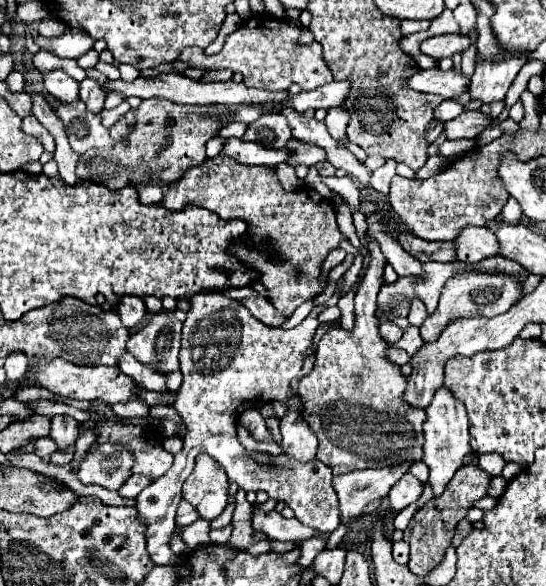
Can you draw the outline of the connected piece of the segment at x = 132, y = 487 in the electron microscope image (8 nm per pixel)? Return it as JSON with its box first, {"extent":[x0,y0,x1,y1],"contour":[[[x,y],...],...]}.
{"extent":[117,476,151,498],"contour":[[[131,476],[129,480],[125,480],[125,484],[117,490],[119,496],[123,498],[135,498],[135,494],[139,494],[147,484],[151,482],[151,478],[143,478],[143,476]]]}

